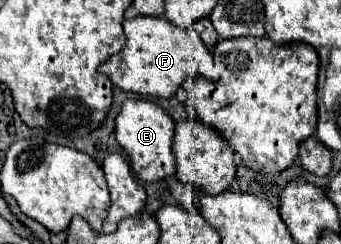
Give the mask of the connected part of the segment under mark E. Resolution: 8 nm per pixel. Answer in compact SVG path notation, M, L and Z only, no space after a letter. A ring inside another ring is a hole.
M130 99L120 107L116 115L116 139L126 149L132 171L142 181L160 181L174 175L176 157L172 153L172 137L174 137L174 121L170 115L158 107L154 101L146 99Z

